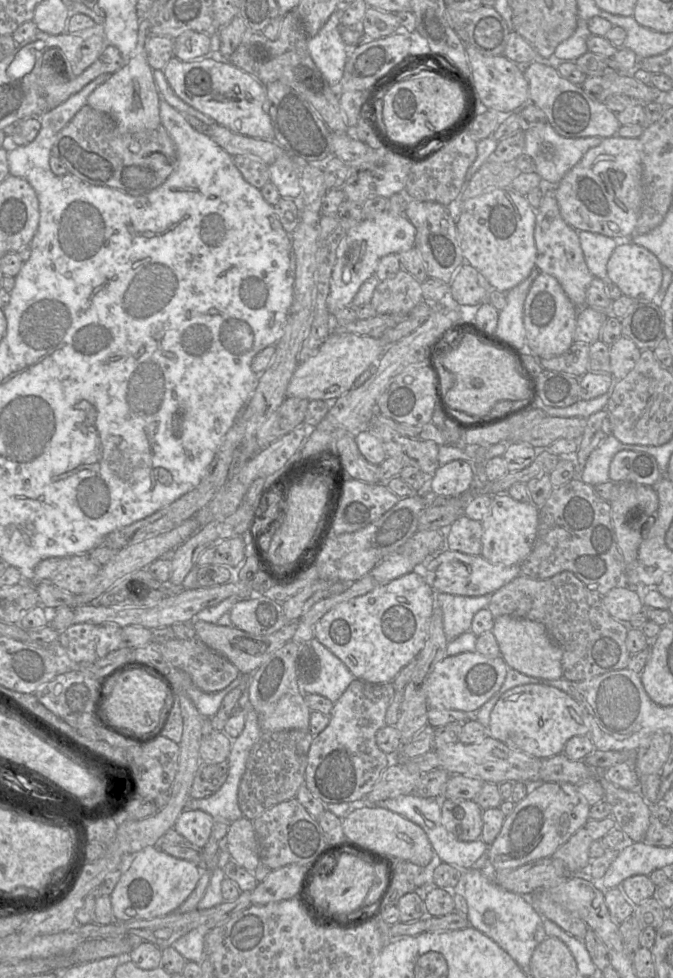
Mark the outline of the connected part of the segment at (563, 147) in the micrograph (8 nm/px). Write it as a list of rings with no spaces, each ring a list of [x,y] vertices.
[[[546,122],[525,131],[524,154],[530,156],[536,173],[547,186],[557,186],[585,153],[603,138],[565,138]]]

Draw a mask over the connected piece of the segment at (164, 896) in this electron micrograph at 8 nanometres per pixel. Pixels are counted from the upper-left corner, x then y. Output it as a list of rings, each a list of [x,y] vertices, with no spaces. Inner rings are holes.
[[[148,846],[135,854],[130,868],[123,872],[114,891],[110,895],[116,921],[146,920],[175,912],[195,889],[202,870],[187,860],[175,858],[158,847]]]

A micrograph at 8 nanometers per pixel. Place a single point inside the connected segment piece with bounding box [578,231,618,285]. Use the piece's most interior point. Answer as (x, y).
(597, 248)

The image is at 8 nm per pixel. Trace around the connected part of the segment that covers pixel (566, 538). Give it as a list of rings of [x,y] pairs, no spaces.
[[[580,479],[555,487],[545,504],[539,507],[538,528],[530,554],[520,564],[521,575],[544,580],[563,571],[572,572],[588,589],[603,596],[624,581],[625,562],[618,548],[610,502],[601,499],[594,487]]]

